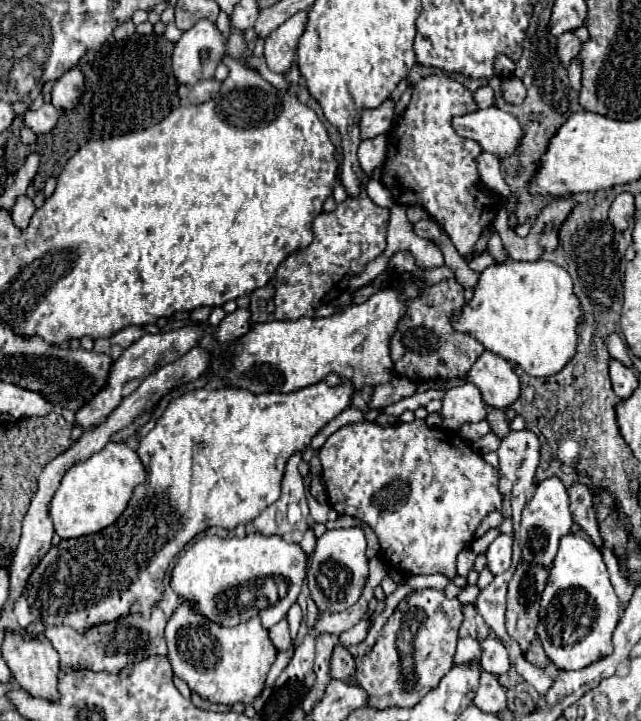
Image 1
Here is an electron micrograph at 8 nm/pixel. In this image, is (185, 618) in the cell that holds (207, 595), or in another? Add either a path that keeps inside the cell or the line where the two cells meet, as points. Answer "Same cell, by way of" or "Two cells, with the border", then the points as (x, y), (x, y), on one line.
Two cells, with the border (184, 601), (189, 603), (196, 614), (226, 628), (238, 627), (238, 624), (248, 622), (255, 615)

